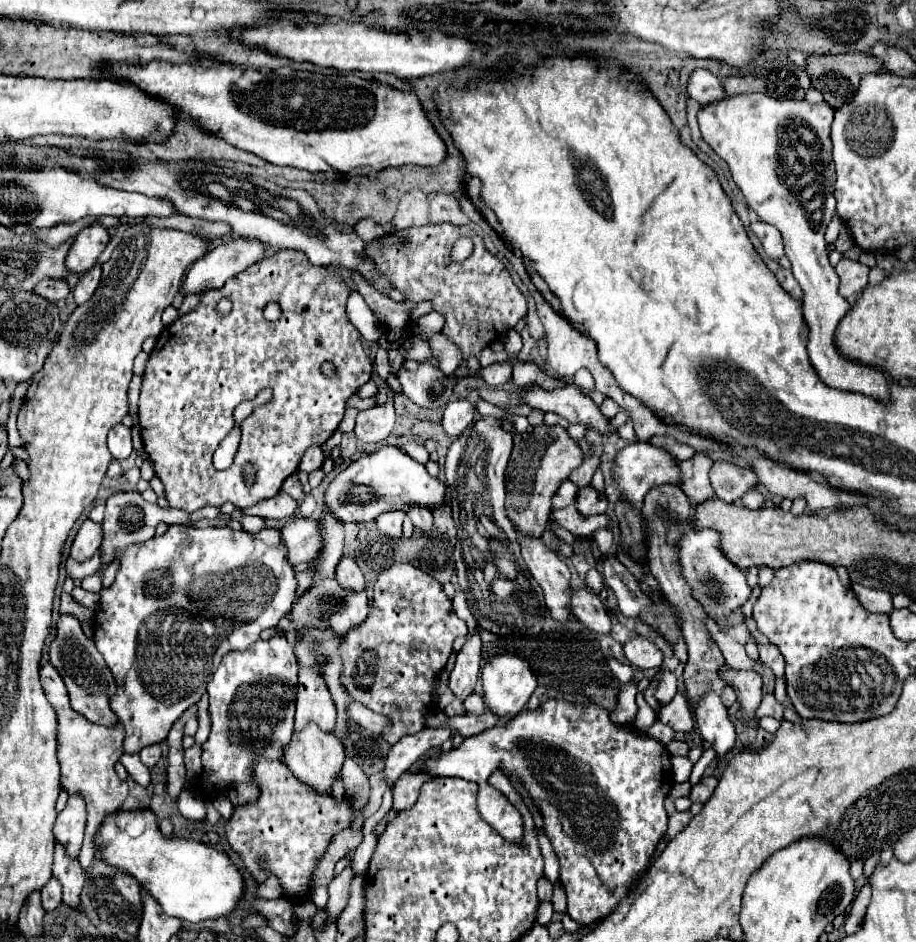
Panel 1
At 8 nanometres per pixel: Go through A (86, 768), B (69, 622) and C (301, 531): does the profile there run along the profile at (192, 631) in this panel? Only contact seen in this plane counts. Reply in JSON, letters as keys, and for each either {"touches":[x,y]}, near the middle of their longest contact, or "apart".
{"A":{"touches":[125,733]},"B":{"touches":[111,675]},"C":{"touches":[286,548]}}

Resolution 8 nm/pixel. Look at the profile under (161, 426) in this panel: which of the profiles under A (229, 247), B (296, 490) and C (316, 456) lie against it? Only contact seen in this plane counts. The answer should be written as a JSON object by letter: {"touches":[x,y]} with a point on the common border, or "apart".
{"A":{"touches":[232,276]},"B":{"touches":[286,479]},"C":{"touches":[304,452]}}

